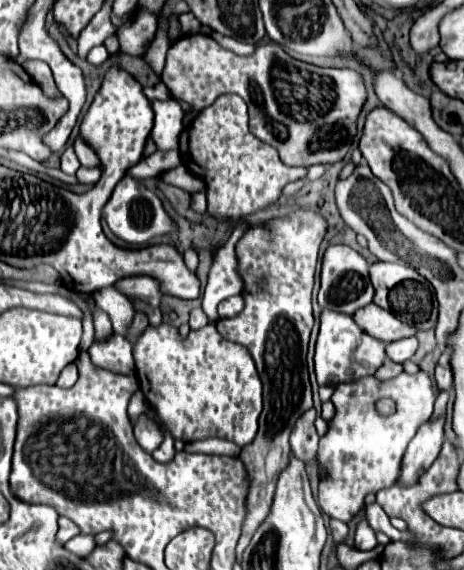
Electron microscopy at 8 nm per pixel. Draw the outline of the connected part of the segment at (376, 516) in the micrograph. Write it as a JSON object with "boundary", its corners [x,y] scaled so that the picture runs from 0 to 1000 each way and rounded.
{"boundary":[[[815,884],[789,888],[789,902],[793,902],[793,919],[806,933],[828,933],[841,947],[879,947],[884,944],[884,937],[862,933],[841,919],[841,909],[832,905],[832,898]]]}

